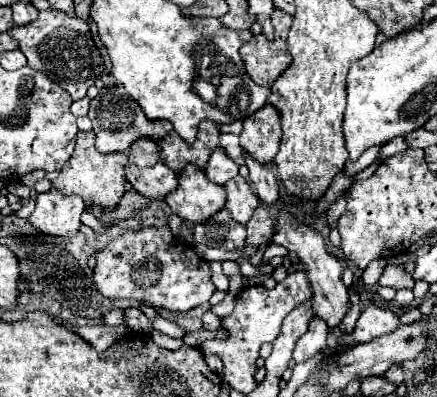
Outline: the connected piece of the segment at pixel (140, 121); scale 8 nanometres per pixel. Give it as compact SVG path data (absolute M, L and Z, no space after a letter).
M112 86L100 90L100 94L90 102L90 112L88 118L92 120L94 134L96 134L96 148L104 154L108 152L126 152L136 140L140 138L150 138L150 140L160 140L168 132L172 132L172 124L166 120L162 122L152 122L144 116L144 110L128 96L128 92L122 86Z

